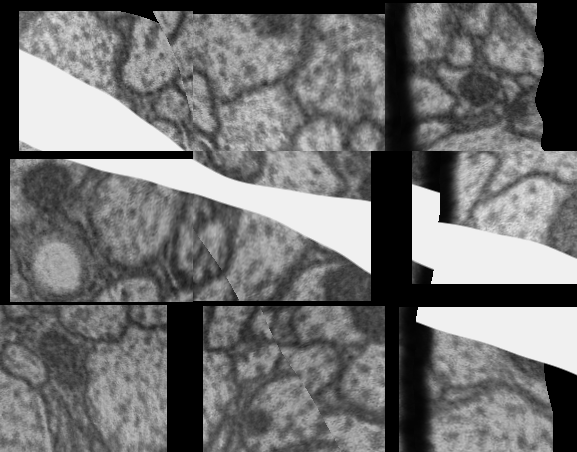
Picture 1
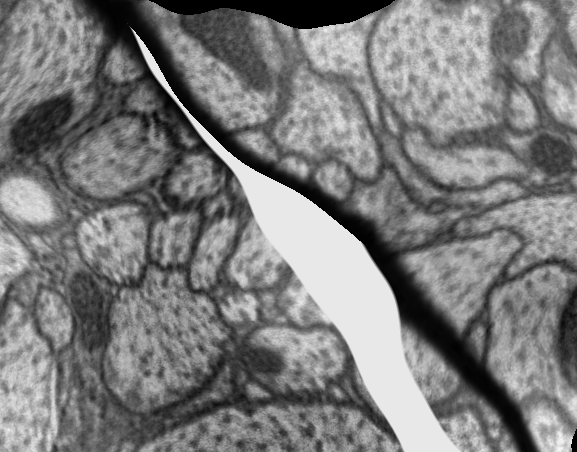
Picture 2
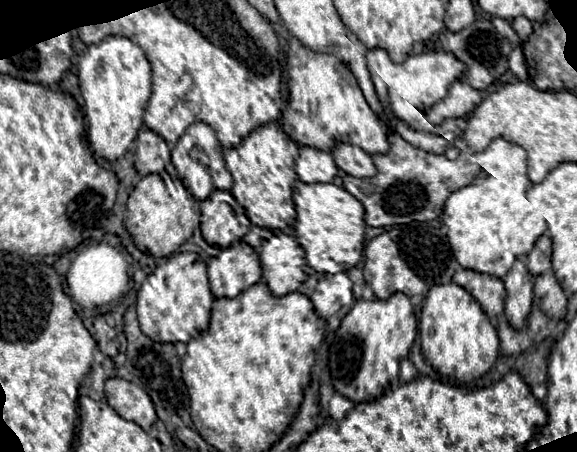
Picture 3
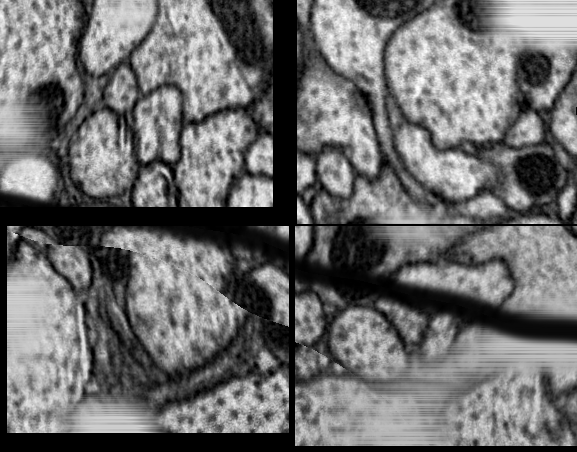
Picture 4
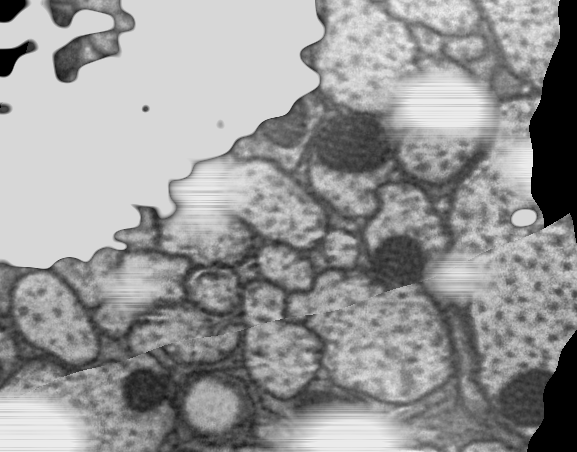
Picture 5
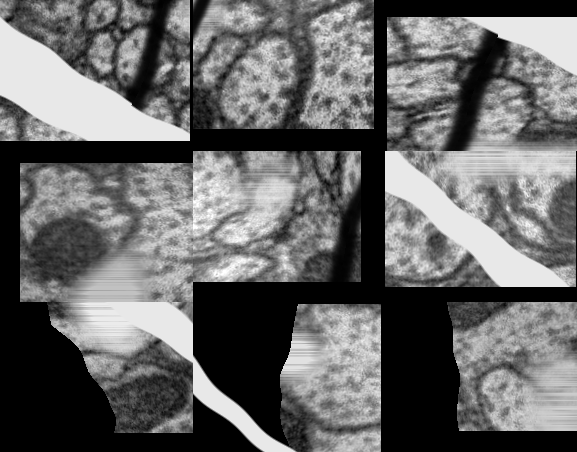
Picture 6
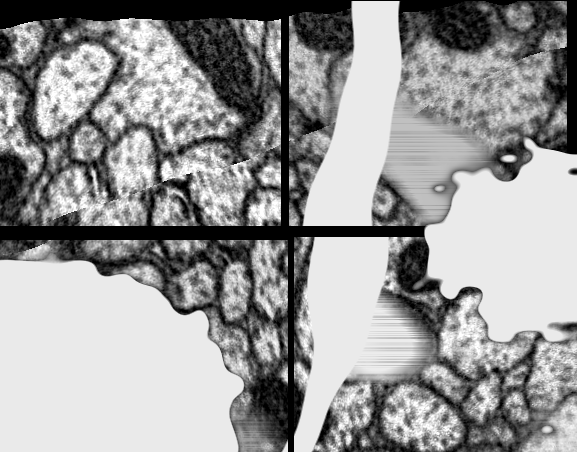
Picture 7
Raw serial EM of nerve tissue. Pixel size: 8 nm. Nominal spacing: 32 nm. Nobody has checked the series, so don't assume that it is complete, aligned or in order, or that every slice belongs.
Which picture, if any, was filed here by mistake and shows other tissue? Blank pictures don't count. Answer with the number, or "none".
none

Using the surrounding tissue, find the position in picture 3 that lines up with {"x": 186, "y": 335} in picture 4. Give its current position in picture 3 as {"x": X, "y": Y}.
{"x": 255, "y": 424}

